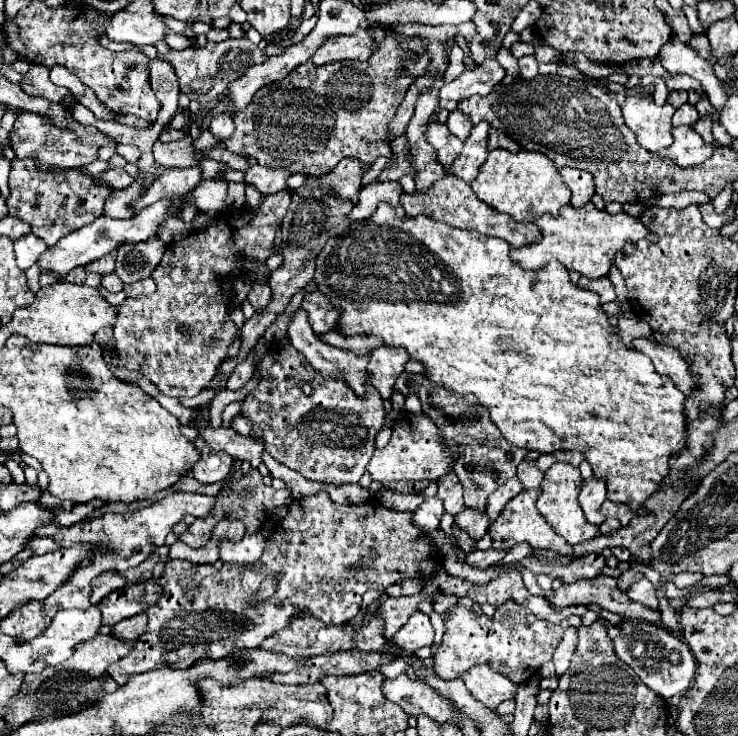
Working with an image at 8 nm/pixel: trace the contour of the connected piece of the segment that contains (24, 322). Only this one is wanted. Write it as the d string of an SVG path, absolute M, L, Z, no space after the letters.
M60 282L44 286L36 292L32 304L18 308L6 330L10 334L26 336L32 344L62 344L62 346L84 346L94 340L94 334L116 322L116 310L110 306L96 288Z

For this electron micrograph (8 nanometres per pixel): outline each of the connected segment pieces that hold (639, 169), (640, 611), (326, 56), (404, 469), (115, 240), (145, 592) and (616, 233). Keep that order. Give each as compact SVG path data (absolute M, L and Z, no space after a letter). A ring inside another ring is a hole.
M538 74L532 80L520 78L516 80L514 86L502 86L500 92L492 92L486 98L466 98L464 102L458 104L458 108L470 116L474 126L486 120L492 128L502 130L508 138L518 142L520 148L534 150L548 156L556 164L556 168L568 166L568 168L588 170L594 176L595 193L602 194L606 204L648 202L654 196L682 192L682 190L700 190L700 192L706 192L710 198L716 196L716 168L710 168L704 164L680 168L674 162L652 156L648 150L644 150L638 144L634 132L628 130L628 126L624 124L620 106L616 98L610 98L610 90L606 86L590 86L578 80L562 78L558 74L554 76Z
M596 576L578 580L572 584L562 584L554 596L550 598L552 606L566 608L572 604L598 604L600 608L606 608L614 614L620 614L622 618L634 620L643 619L660 628L666 628L660 616L660 610L652 610L634 600L628 598L626 592L622 592L614 578L610 576Z
M358 30L350 36L330 36L324 40L324 44L316 50L316 54L310 60L316 66L324 66L328 62L338 60L366 60L372 54L372 44L372 30Z
M406 416L398 420L392 428L392 438L384 448L376 448L368 468L370 478L382 484L398 482L398 480L436 480L442 474L452 470L452 458L444 446L440 446L438 438L430 438L430 418L428 416Z
M168 198L144 208L140 214L128 218L128 220L112 220L112 218L106 218L106 216L100 216L96 218L96 222L60 238L56 242L56 246L48 248L40 258L38 258L38 266L42 272L54 272L54 274L68 274L72 272L76 266L86 266L88 262L94 262L94 260L100 260L102 256L106 256L108 252L116 250L118 246L124 246L124 244L138 244L138 242L144 242L146 238L152 238L156 236L156 230L158 230L158 224L166 218L170 218L170 208L172 208L172 202L168 202Z
M148 580L146 584L136 584L136 586L126 586L124 590L114 590L104 598L104 602L98 604L102 612L102 624L114 626L120 620L132 618L134 614L144 612L148 606L156 604L162 594L162 588L158 582Z
M588 202L582 208L574 208L568 204L558 212L558 216L542 214L540 218L534 220L534 224L540 230L542 240L536 244L530 244L530 246L512 248L510 250L512 260L518 266L522 266L524 270L540 270L550 260L558 260L560 264L564 264L566 270L574 270L586 278L606 276L612 262L614 262L616 252L622 250L626 240L636 242L636 240L646 238L646 236L656 238L654 234L650 234L650 230L646 230L646 226L638 218L632 218L624 212L610 215L608 212L598 210L592 202Z

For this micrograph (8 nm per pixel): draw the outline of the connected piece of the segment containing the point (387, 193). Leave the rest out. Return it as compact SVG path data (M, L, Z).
M372 182L360 192L360 202L358 206L352 208L348 218L366 220L372 216L372 212L380 202L386 202L392 206L400 204L400 194L402 194L402 186L398 182Z

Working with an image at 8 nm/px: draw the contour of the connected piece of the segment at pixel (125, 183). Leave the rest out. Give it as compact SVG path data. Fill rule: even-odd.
M110 168L108 172L104 172L96 178L104 178L104 182L108 182L108 186L112 186L112 190L128 188L134 182L134 178L124 168Z

